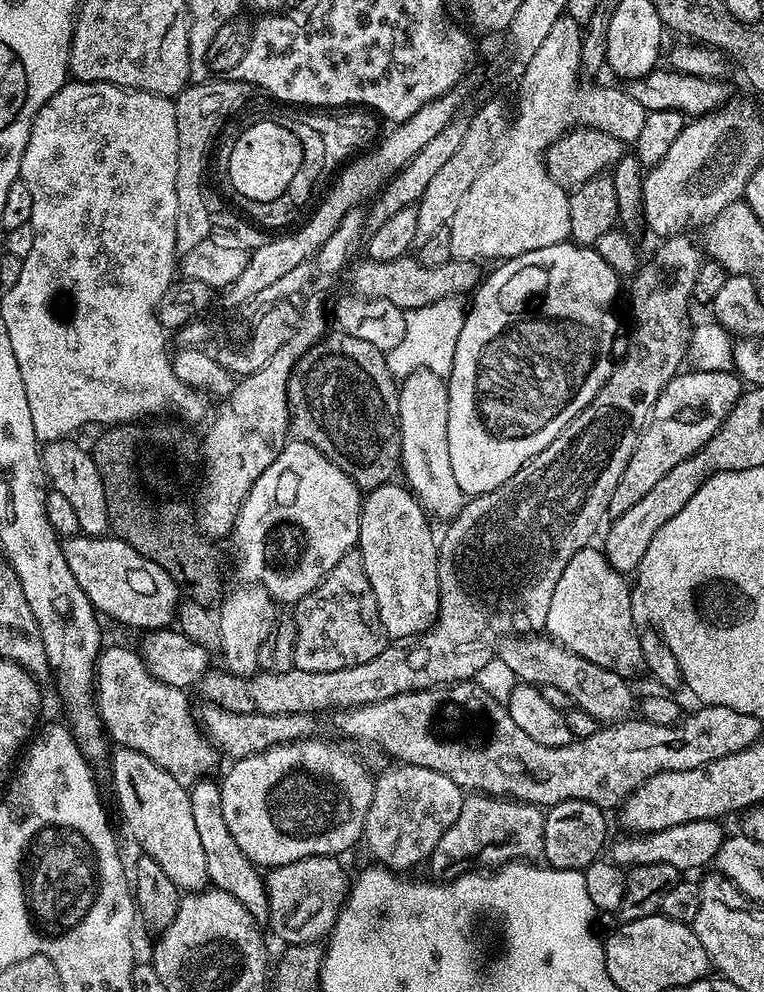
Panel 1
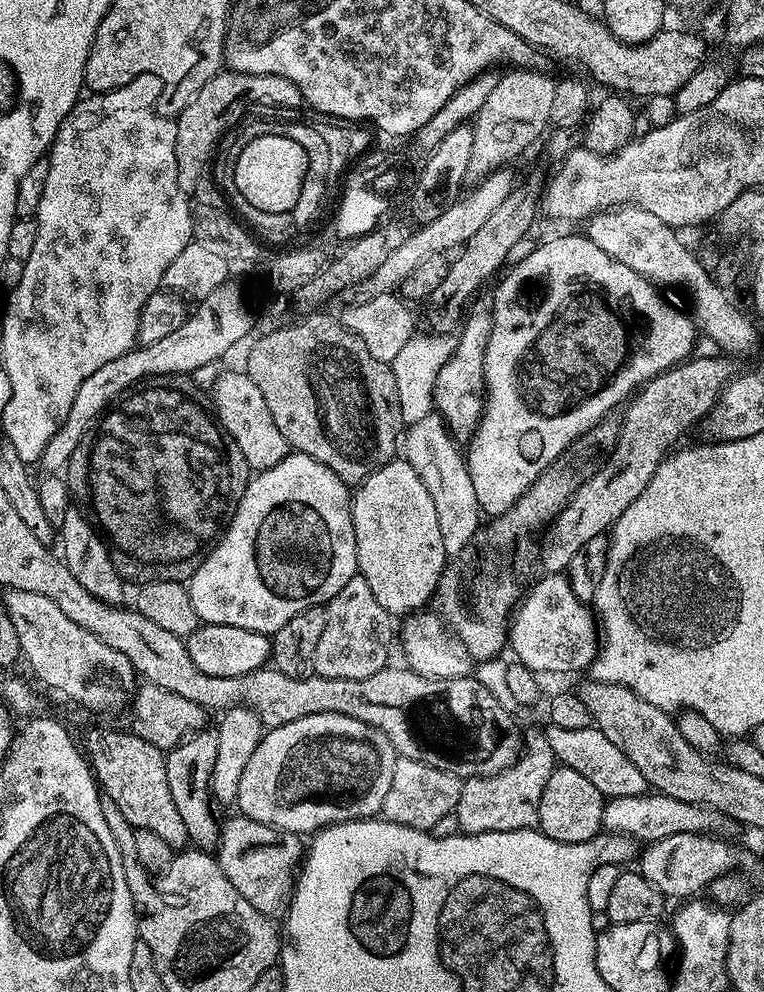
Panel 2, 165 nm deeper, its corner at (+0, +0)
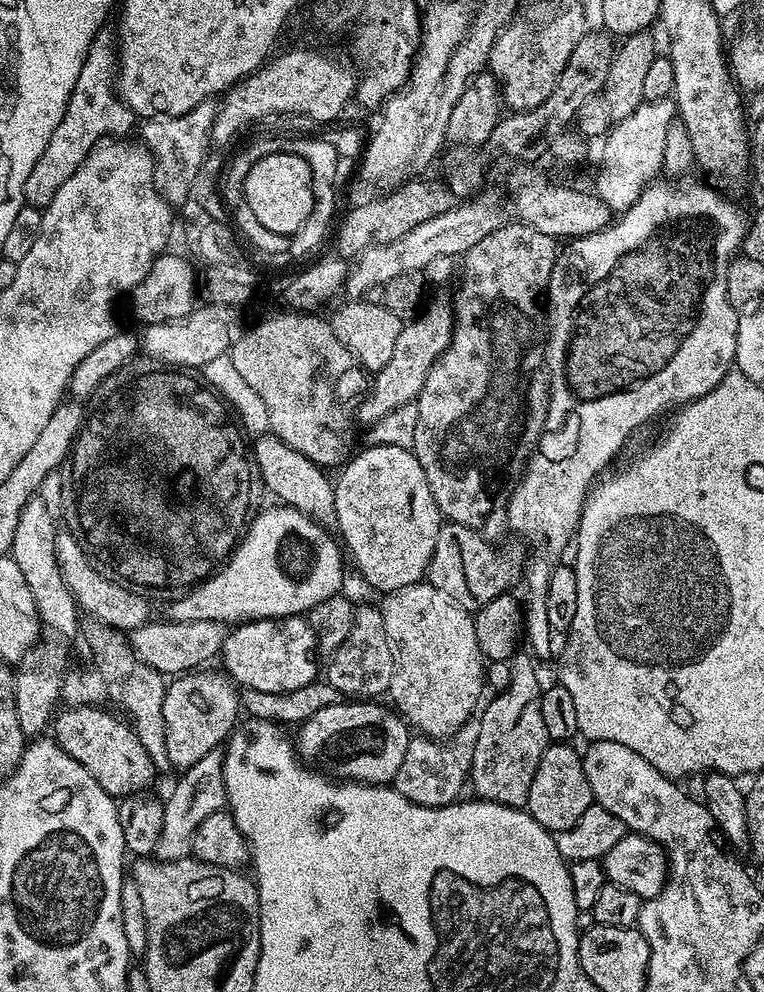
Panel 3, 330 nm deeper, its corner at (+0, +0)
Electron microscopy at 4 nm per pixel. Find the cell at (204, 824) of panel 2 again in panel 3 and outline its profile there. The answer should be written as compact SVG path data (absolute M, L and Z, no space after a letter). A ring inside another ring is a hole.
M223 670L208 671L185 672L165 687L162 713L165 719L166 753L173 769L183 770L194 766L198 758L217 751L236 727L236 715L241 715L242 696L232 677Z

